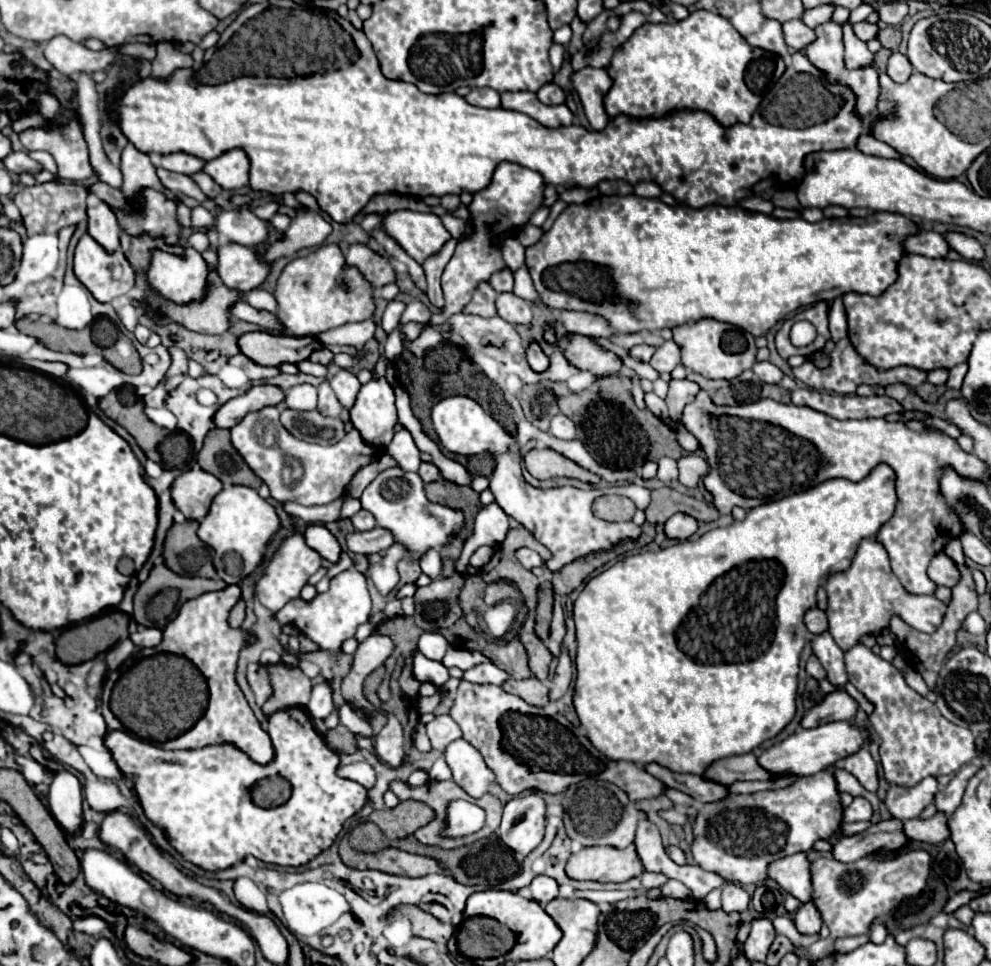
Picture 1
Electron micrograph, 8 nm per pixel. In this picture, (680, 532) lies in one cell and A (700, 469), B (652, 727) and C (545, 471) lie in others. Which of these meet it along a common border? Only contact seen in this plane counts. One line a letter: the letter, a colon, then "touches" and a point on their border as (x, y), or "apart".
A: apart
B: touches (687, 540)
C: apart

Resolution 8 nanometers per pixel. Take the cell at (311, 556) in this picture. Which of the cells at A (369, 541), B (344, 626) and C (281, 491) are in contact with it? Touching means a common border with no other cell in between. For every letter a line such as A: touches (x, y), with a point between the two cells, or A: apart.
A: apart
B: touches (286, 603)
C: apart

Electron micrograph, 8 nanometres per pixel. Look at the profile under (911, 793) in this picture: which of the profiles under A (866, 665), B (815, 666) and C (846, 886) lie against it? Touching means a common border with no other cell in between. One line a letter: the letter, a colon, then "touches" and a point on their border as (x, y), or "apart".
A: touches (917, 783)
B: apart
C: apart

